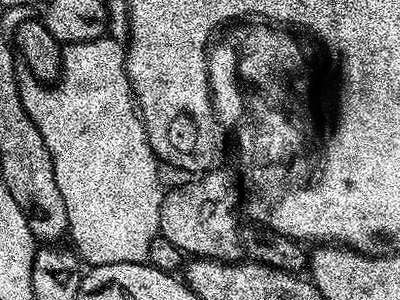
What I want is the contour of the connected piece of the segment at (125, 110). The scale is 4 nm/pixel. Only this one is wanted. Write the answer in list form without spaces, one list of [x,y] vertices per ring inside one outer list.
[[[111,38],[91,40],[81,44],[70,44],[63,49],[60,57],[60,79],[51,86],[37,80],[31,74],[25,75],[25,80],[23,77],[19,81],[22,106],[26,110],[28,117],[34,122],[34,126],[38,126],[38,130],[44,139],[44,144],[50,150],[50,158],[54,166],[54,178],[58,182],[58,190],[62,194],[62,202],[66,202],[66,218],[68,219],[68,236],[70,237],[71,247],[81,261],[88,266],[93,264],[113,264],[114,262],[143,264],[148,259],[150,242],[160,235],[160,215],[162,214],[162,202],[164,201],[166,188],[165,185],[160,185],[161,165],[158,163],[155,154],[152,153],[152,147],[148,144],[144,123],[140,121],[140,114],[136,110],[136,99],[132,97],[132,87],[128,81],[126,66],[124,65],[125,51],[125,45],[121,41],[119,44],[118,41],[111,40]]]

